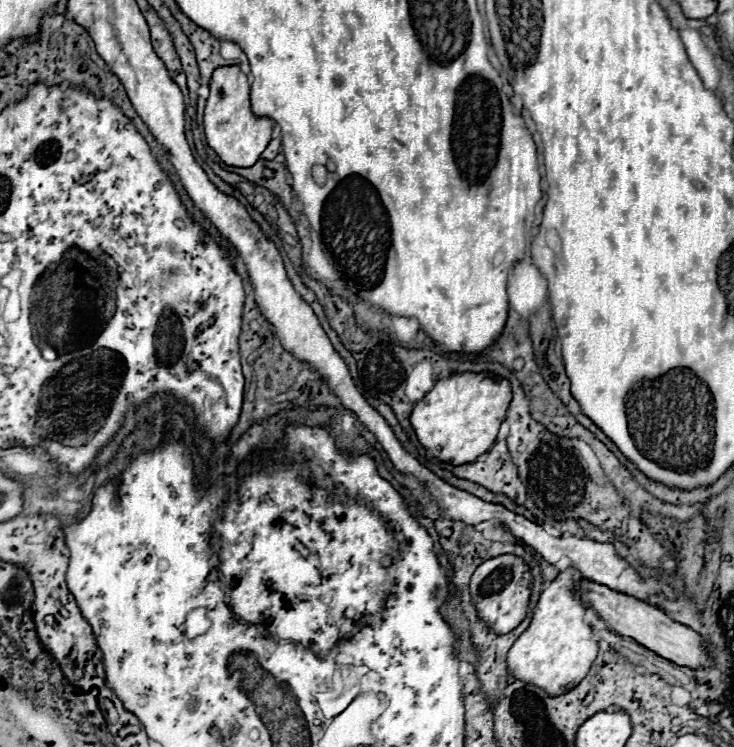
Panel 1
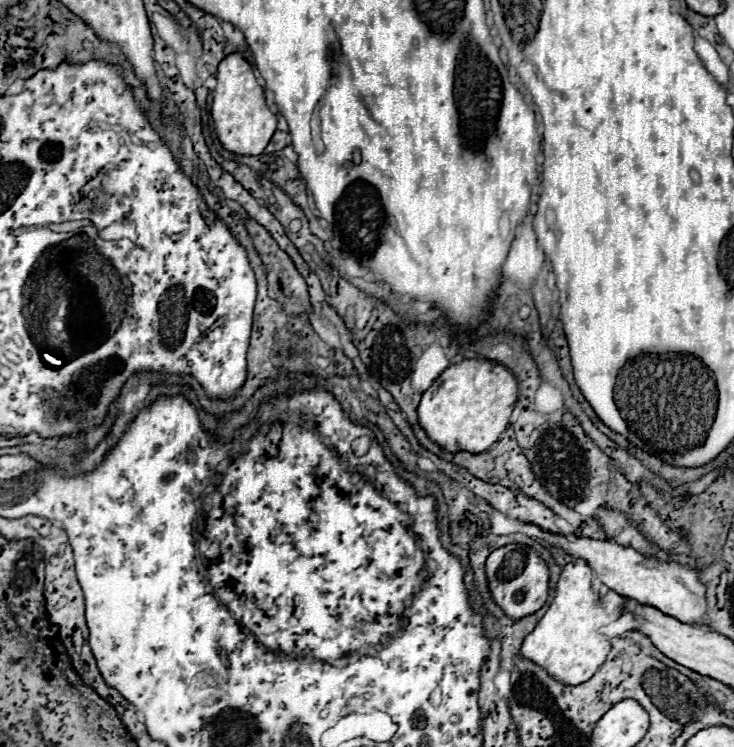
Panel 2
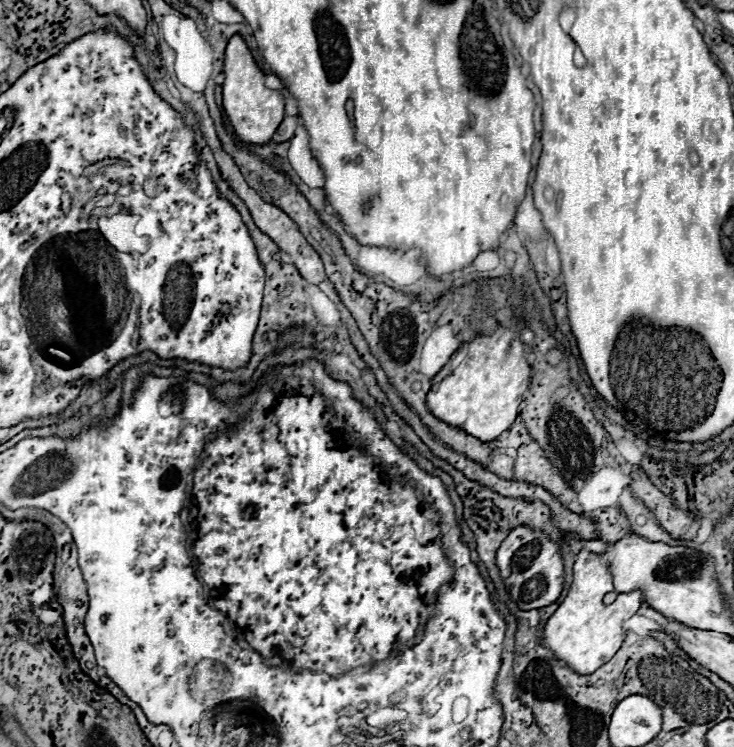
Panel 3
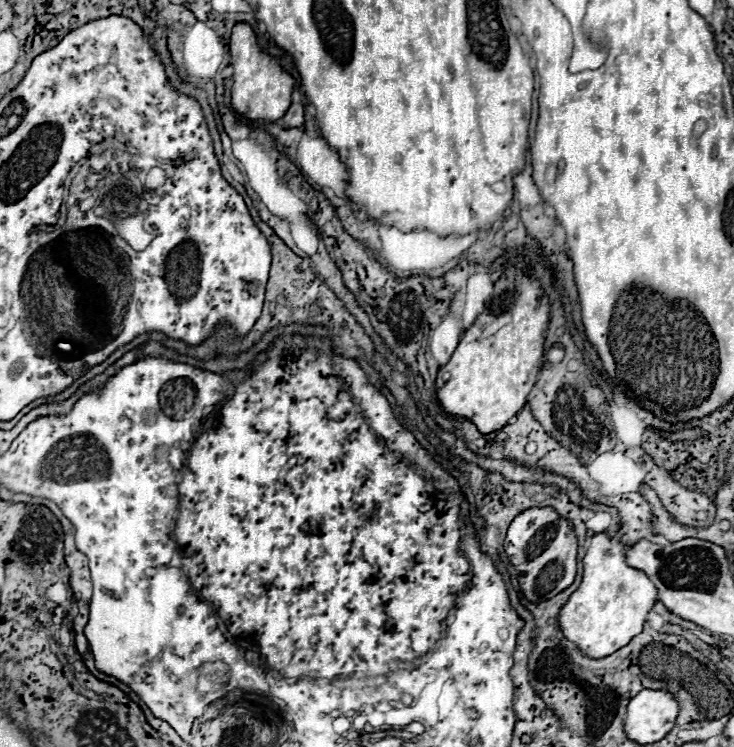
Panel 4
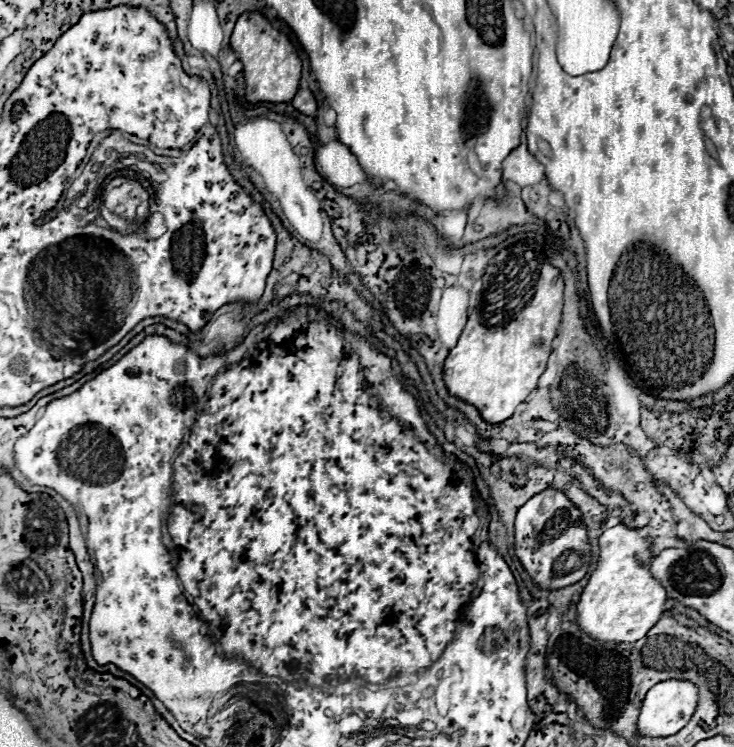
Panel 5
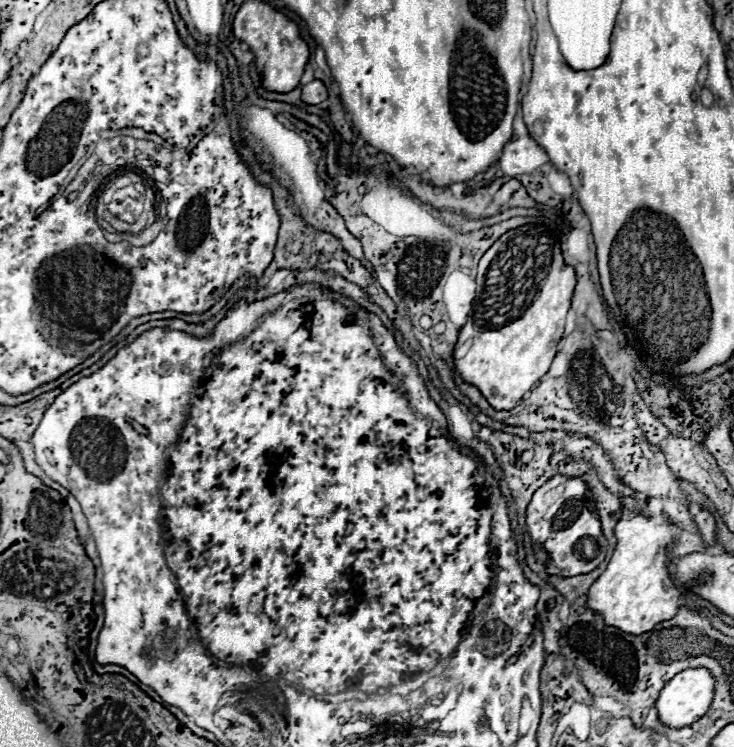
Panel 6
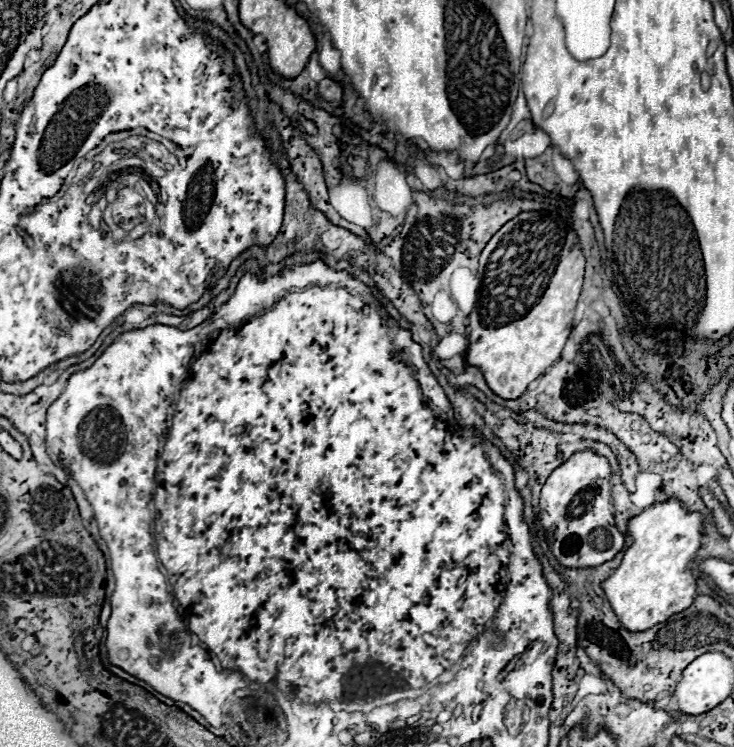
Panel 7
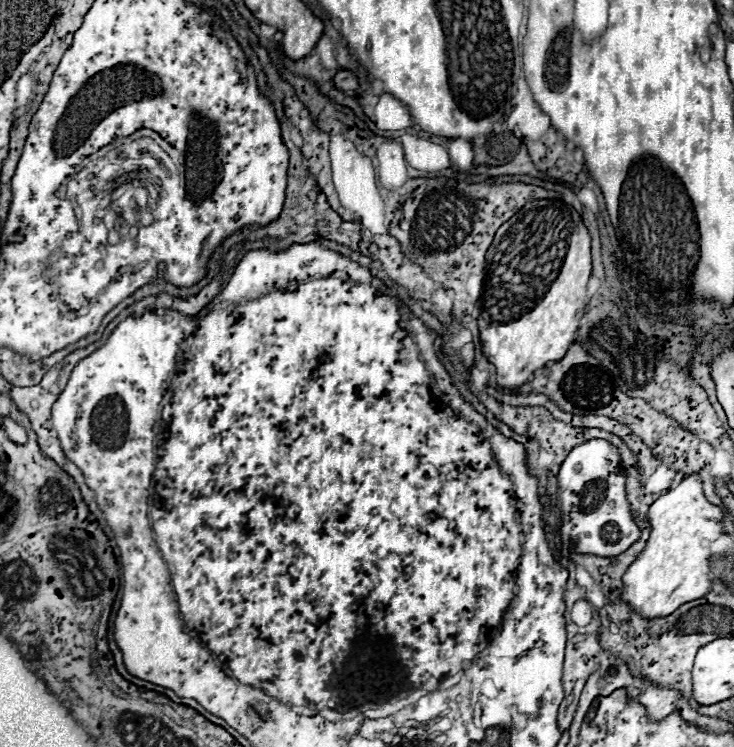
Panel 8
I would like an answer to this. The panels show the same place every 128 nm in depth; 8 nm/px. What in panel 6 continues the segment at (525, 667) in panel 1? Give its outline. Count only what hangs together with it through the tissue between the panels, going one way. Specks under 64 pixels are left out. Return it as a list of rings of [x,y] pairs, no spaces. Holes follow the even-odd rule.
[[[636,516],[632,520],[620,520],[614,528],[614,538],[616,538],[616,548],[612,552],[612,558],[606,566],[606,570],[594,580],[594,584],[588,590],[588,608],[592,612],[598,612],[604,620],[606,626],[614,626],[626,634],[640,636],[644,632],[650,632],[656,624],[670,620],[676,610],[678,610],[678,598],[680,592],[674,586],[672,578],[668,576],[668,544],[674,540],[674,532],[670,530],[670,524],[654,524],[654,520]]]

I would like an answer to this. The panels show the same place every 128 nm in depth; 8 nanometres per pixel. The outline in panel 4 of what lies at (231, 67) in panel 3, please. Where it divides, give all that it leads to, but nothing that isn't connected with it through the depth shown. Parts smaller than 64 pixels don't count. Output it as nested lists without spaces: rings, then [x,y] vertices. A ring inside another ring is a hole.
[[[236,24],[230,38],[230,56],[232,56],[232,110],[250,124],[272,124],[284,116],[290,108],[290,96],[294,88],[294,78],[278,64],[276,58],[262,52],[258,38],[254,36],[248,24]]]

